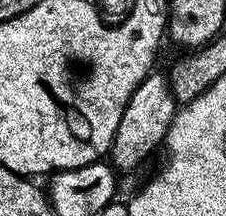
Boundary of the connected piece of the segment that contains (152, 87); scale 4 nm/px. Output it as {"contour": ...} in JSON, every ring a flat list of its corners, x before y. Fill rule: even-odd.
{"contour":[[152,73,139,82,125,105,125,113,121,113,121,125,117,125,117,133,111,142,109,159,116,172,137,170,154,153,155,147,164,146,176,110,175,98,171,96,168,80,164,76,162,79,158,73]]}

